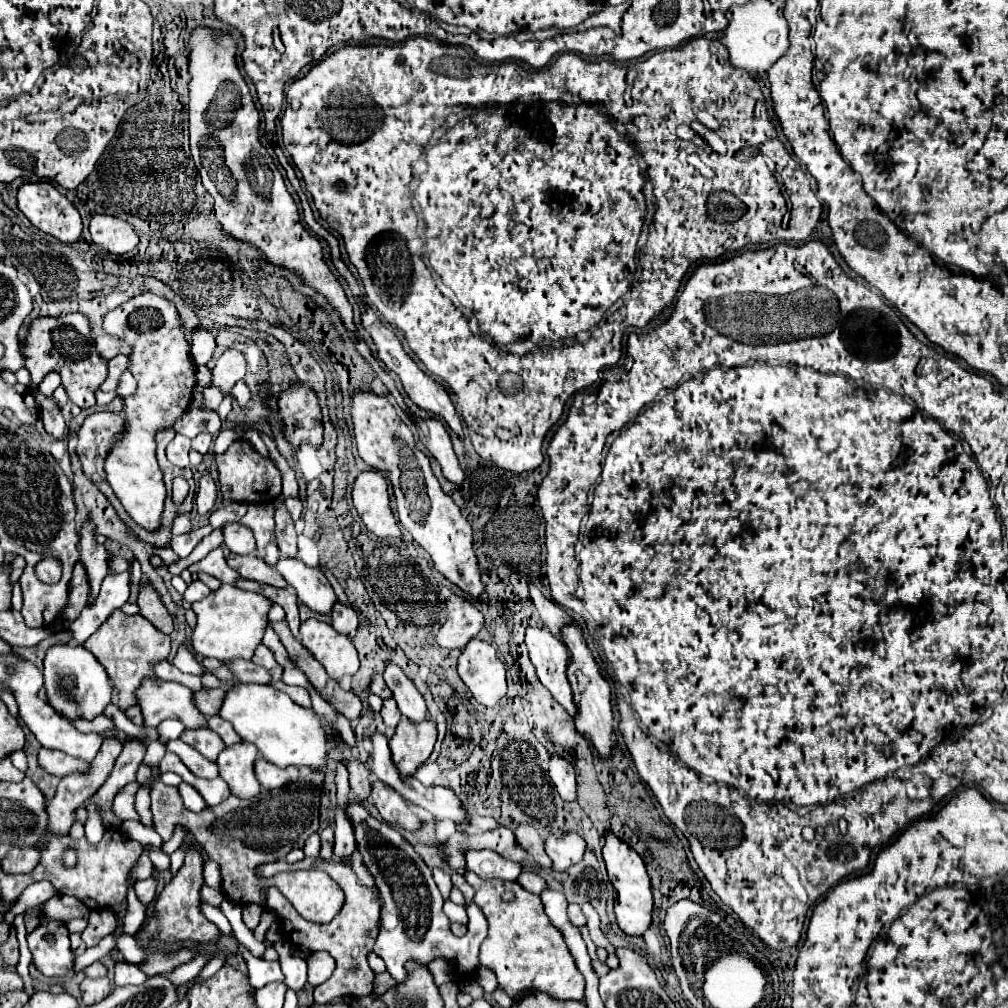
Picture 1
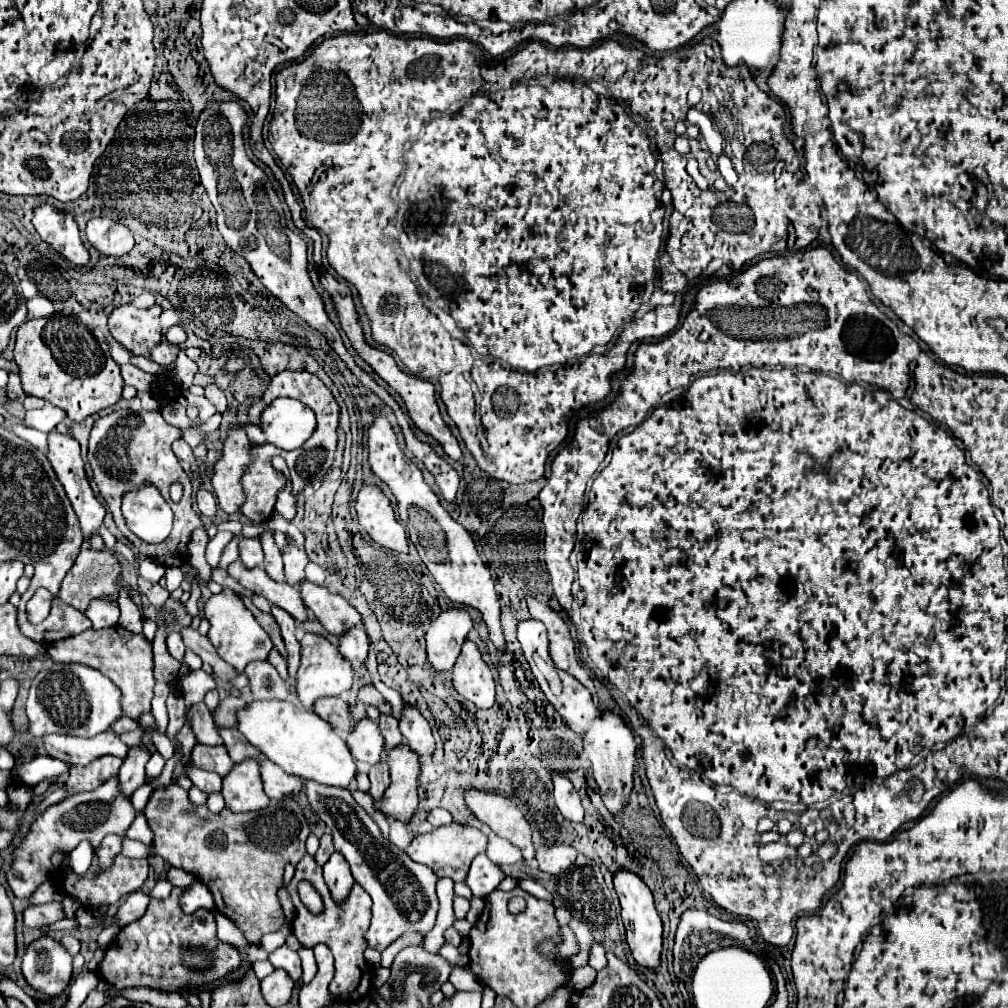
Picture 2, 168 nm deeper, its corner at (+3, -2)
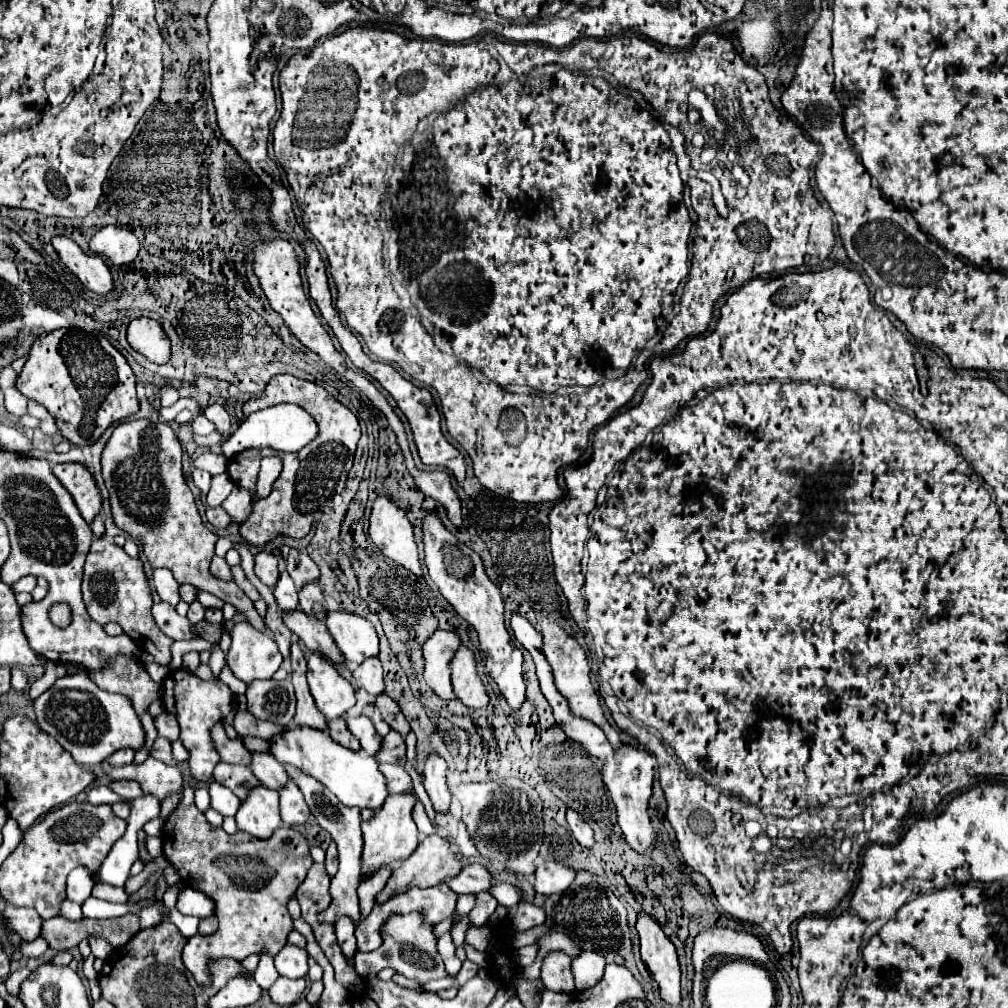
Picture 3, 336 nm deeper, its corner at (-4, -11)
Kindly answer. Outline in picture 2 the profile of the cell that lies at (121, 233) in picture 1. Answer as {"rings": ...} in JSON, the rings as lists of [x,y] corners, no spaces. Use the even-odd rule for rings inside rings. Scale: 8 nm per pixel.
{"rings":[[[108,217],[90,219],[86,225],[86,239],[102,253],[102,255],[126,255],[134,247],[132,233],[122,225]]]}

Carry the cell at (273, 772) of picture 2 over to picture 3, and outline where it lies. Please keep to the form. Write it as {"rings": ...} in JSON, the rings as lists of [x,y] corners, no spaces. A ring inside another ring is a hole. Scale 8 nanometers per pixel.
{"rings":[[[293,780],[285,784],[279,792],[279,806],[281,806],[281,818],[287,826],[293,824],[303,824],[309,818],[309,806],[305,804],[305,798],[301,796],[301,790]]]}

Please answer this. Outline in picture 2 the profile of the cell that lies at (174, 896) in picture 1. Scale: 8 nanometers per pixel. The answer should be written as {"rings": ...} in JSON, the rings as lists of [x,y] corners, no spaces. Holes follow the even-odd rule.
{"rings":[[[172,889],[172,895],[164,901],[150,901],[146,913],[142,919],[122,927],[122,931],[114,937],[114,941],[110,943],[110,947],[106,949],[104,953],[104,959],[98,967],[98,975],[102,981],[106,981],[108,985],[112,985],[112,991],[110,991],[110,997],[118,997],[118,993],[122,989],[128,989],[128,987],[152,987],[152,989],[160,989],[160,991],[166,991],[166,993],[178,993],[178,991],[192,991],[192,989],[202,989],[218,979],[224,979],[228,977],[230,973],[234,973],[240,965],[242,965],[242,955],[236,947],[232,945],[226,945],[222,941],[218,941],[216,937],[216,919],[214,919],[214,913],[212,911],[196,911],[194,915],[186,915],[184,911],[178,911],[178,891],[182,889]],[[188,945],[204,945],[212,951],[214,955],[214,967],[208,971],[208,973],[192,973],[188,971],[184,965],[182,965],[182,949],[188,947]]]}

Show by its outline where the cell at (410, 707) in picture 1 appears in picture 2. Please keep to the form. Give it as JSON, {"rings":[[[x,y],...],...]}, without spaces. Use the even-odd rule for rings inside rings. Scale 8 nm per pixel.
{"rings":[[[404,705],[404,713],[402,713],[402,719],[400,719],[400,733],[406,737],[408,747],[414,753],[418,753],[420,757],[434,753],[436,741],[432,737],[428,721],[420,715],[418,709]]]}

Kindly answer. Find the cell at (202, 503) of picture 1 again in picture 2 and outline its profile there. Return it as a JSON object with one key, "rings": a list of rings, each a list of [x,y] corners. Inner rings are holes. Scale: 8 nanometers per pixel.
{"rings":[[[200,489],[196,493],[196,503],[198,503],[198,509],[200,509],[202,515],[206,515],[206,517],[214,517],[216,515],[218,507],[216,507],[216,499],[214,499],[214,495],[210,491]]]}

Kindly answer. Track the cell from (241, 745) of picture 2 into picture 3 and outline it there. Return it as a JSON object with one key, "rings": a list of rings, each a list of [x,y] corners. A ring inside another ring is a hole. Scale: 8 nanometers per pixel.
{"rings":[[[251,752],[249,768],[257,776],[257,780],[271,790],[279,790],[289,778],[285,768],[267,752]]]}

